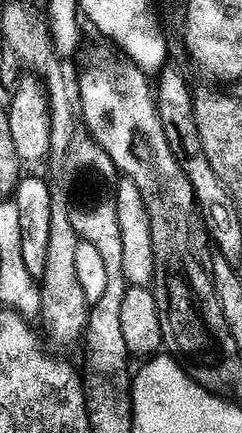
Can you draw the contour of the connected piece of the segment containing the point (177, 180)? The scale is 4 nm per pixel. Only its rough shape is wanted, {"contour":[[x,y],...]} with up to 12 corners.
{"contour":[[111,49],[79,75],[82,120],[136,183],[153,241],[164,348],[207,333],[173,269],[202,228],[141,72]]}

